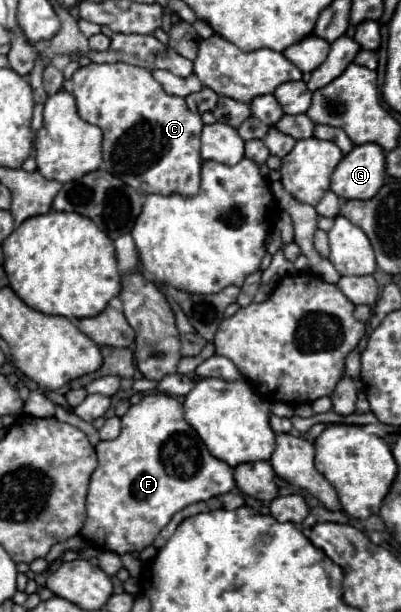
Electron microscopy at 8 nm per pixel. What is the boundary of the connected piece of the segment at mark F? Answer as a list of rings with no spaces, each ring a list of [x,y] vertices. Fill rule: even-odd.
[[[165,393],[145,395],[137,405],[131,405],[121,417],[121,435],[113,441],[101,441],[95,449],[99,465],[91,475],[87,493],[87,521],[79,535],[89,545],[103,551],[113,551],[117,555],[149,547],[177,511],[191,503],[229,493],[235,487],[233,469],[225,461],[215,459],[203,447],[197,433],[183,419],[183,405]]]

